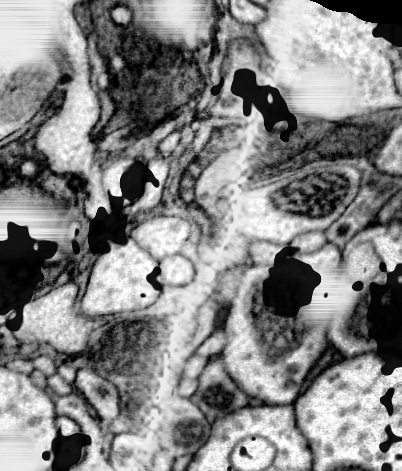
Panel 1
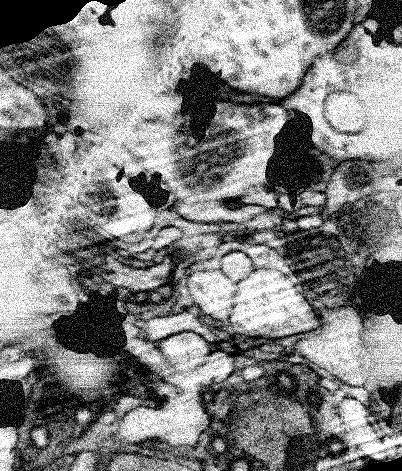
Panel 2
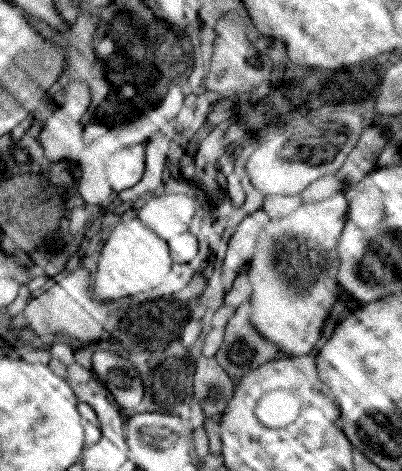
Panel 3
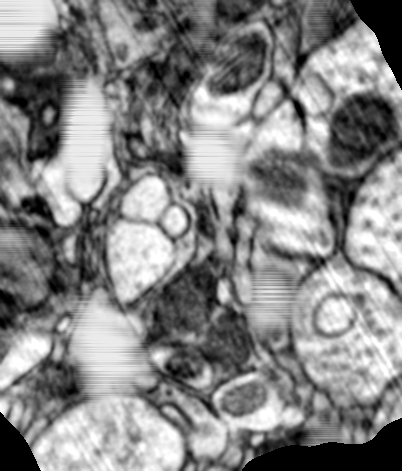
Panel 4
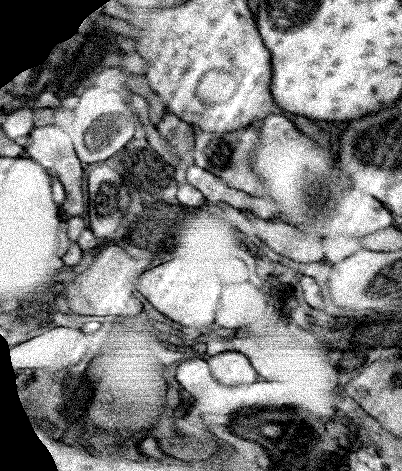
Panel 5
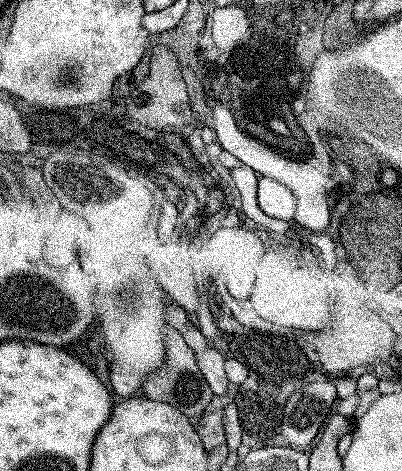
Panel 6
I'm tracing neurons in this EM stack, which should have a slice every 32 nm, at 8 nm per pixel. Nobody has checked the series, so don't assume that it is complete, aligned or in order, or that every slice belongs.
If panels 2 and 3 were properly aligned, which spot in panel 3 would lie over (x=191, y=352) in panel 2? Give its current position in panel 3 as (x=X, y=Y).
(x=120, y=171)

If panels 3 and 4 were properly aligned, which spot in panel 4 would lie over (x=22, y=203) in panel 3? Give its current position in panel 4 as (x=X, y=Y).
(x=11, y=261)

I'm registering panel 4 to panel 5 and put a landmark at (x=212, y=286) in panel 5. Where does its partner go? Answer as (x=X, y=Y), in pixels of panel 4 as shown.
(x=153, y=232)

